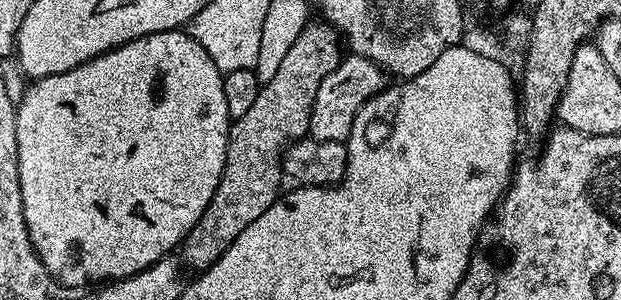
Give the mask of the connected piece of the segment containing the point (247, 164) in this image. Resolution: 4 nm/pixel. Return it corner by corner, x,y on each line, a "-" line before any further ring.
328,22
320,23
305,25
303,34
299,34
291,50
287,50
275,78
264,81
259,98
255,98
247,114
230,123
225,169
219,186
215,186
215,194
211,194
211,202
207,202
207,210
203,210
203,218
195,222
179,248
186,269
194,268
197,274
206,272
212,264
219,262
227,246
231,246
231,242
235,242
267,206
277,201
282,191
283,153
293,141
309,136
309,119
315,106
315,94
319,94
319,82
338,68
343,59
343,40
337,29

